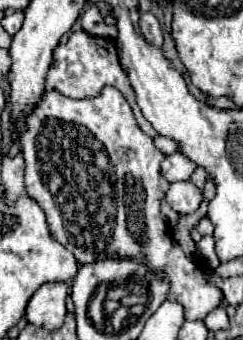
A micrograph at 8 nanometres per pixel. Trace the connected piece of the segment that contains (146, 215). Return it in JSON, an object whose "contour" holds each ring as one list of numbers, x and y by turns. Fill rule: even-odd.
{"contour":[[106,86,100,96,84,100,72,100,62,96,58,90,50,90,20,128,24,132,20,144,26,162,26,194,44,210,52,238,68,248,80,264,92,264,110,256,146,256,150,268,160,268,168,274,168,300,184,306,186,320,204,320,206,314,222,302,220,288,206,282,206,270,182,252,160,216,160,202,170,186,170,182,160,174,164,154,154,146,152,138,140,130,130,104,116,88]]}

